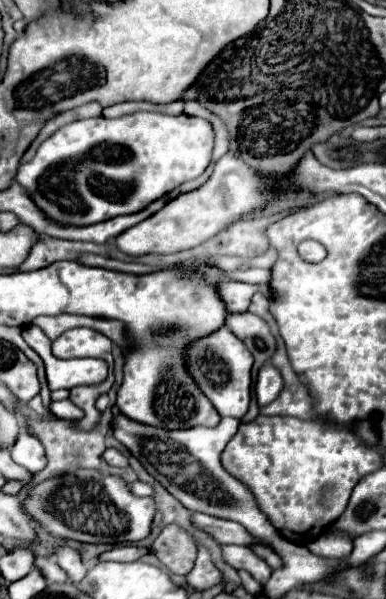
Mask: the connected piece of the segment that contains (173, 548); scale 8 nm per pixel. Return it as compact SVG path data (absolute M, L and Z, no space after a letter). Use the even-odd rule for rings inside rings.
M167 524L151 548L173 574L189 574L195 566L195 540L179 524Z

